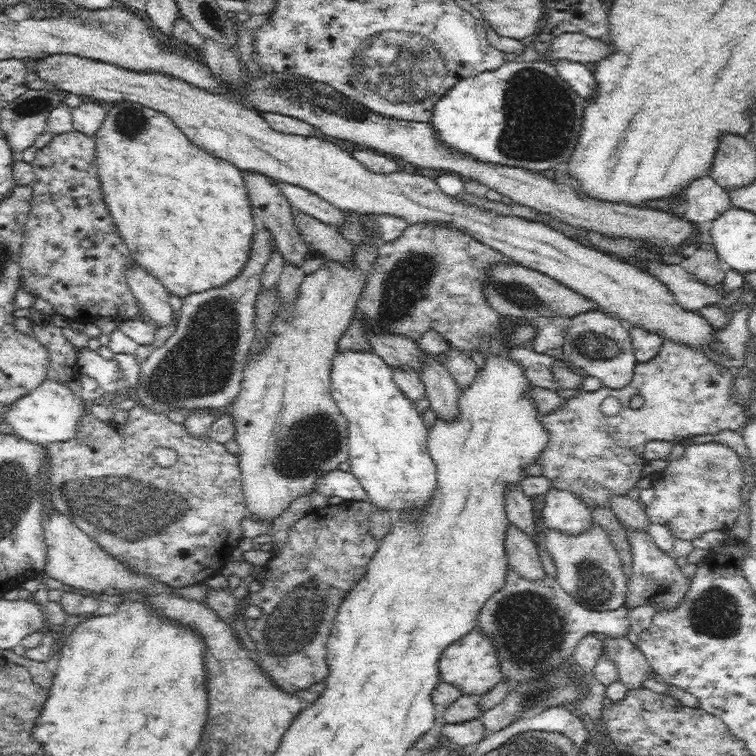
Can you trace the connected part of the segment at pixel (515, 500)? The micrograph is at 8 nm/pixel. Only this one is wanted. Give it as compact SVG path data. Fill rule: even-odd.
M512 484L506 488L506 516L514 526L525 532L530 538L536 539L538 532L536 526L537 518L534 518L533 501L526 496L517 484Z

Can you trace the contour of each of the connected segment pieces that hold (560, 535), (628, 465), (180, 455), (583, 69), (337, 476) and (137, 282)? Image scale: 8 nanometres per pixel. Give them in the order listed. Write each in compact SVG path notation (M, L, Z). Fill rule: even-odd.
M593 523L586 532L577 535L556 529L545 535L545 546L557 569L556 580L577 604L596 612L616 610L625 604L627 577L614 544L600 525Z
M663 339L661 350L658 352L657 356L654 356L654 359L648 360L648 362L645 363L637 363L630 384L618 389L605 386L592 392L581 388L581 393L577 397L565 400L564 404L562 404L556 412L540 415L540 423L542 423L544 428L546 428L546 431L550 433L550 440L548 440L546 448L542 450L542 454L536 458L535 462L541 466L543 472L542 475L550 480L552 488L567 490L578 495L578 497L582 498L582 501L589 507L609 506L608 496L610 496L610 494L626 495L628 490L632 490L632 488L636 487L638 480L642 478L642 472L644 472L644 458L642 458L642 453L644 452L644 445L649 440L679 442L693 436L717 433L720 432L720 430L740 431L746 424L748 424L750 420L750 414L747 409L748 406L734 403L734 401L732 401L732 392L734 392L734 374L732 371L733 370L729 368L720 367L716 365L716 363L712 363L712 360L705 356L702 351L698 351L697 348L692 348L691 346L687 346L687 344L680 344L679 342ZM636 394L644 399L644 404L640 409L634 410L630 408L630 398L636 396ZM607 396L614 396L614 398L618 398L621 402L620 411L614 416L604 415L602 411L600 411L600 406L602 406L602 402L606 400Z
M136 404L135 407L128 410L126 422L113 423L103 422L98 418L90 415L89 411L81 416L77 424L77 433L66 442L50 443L47 448L47 458L50 460L50 480L52 494L52 509L70 517L70 520L85 532L92 540L95 540L106 552L109 552L114 559L126 565L132 573L148 575L160 580L160 583L168 585L172 589L183 588L197 583L202 584L203 580L209 579L213 575L220 574L221 569L225 566L230 552L238 547L242 540L242 520L244 518L254 519L254 514L246 507L244 502L244 491L242 490L241 472L238 464L238 457L230 453L222 443L212 440L208 434L192 437L184 423L176 423L168 418L166 413L154 412L142 404ZM157 446L164 448L173 448L177 452L177 461L171 467L162 467L154 461L152 451Z
M562 59L555 62L554 67L558 71L558 75L562 76L567 84L570 84L578 96L586 100L596 96L598 85L596 85L591 66Z
M339 468L334 472L328 472L328 474L320 476L314 488L319 494L330 498L332 502L336 500L360 501L366 499L366 491L360 486L358 478L350 471L345 472Z
M134 264L126 271L126 280L132 294L139 302L141 312L146 313L158 328L166 329L172 323L175 312L164 285L146 271Z

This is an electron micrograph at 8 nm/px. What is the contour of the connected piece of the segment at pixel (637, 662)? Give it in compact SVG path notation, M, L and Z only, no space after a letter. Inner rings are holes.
M604 638L601 656L608 657L612 663L616 663L618 680L627 689L642 687L642 682L650 678L650 674L653 673L653 668L640 647L634 645L627 638Z

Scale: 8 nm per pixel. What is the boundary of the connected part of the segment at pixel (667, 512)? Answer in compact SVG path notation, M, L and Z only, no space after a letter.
M708 442L708 443L699 443L693 444L690 446L684 446L685 453L678 458L677 460L668 461L668 466L664 470L660 471L660 479L654 480L653 489L655 492L654 500L650 504L645 505L646 516L648 517L649 522L654 522L656 524L664 525L672 531L672 534L680 540L694 540L698 536L702 536L705 532L709 530L720 530L720 531L729 531L736 522L736 518L740 514L740 507L743 502L741 501L742 486L744 486L744 463L740 459L740 456L727 445L721 444L720 442Z

